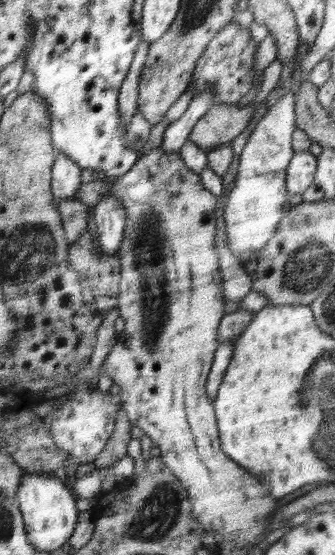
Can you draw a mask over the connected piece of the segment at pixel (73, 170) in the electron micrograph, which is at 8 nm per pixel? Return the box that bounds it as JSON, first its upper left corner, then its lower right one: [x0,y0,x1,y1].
[51,152,81,200]

